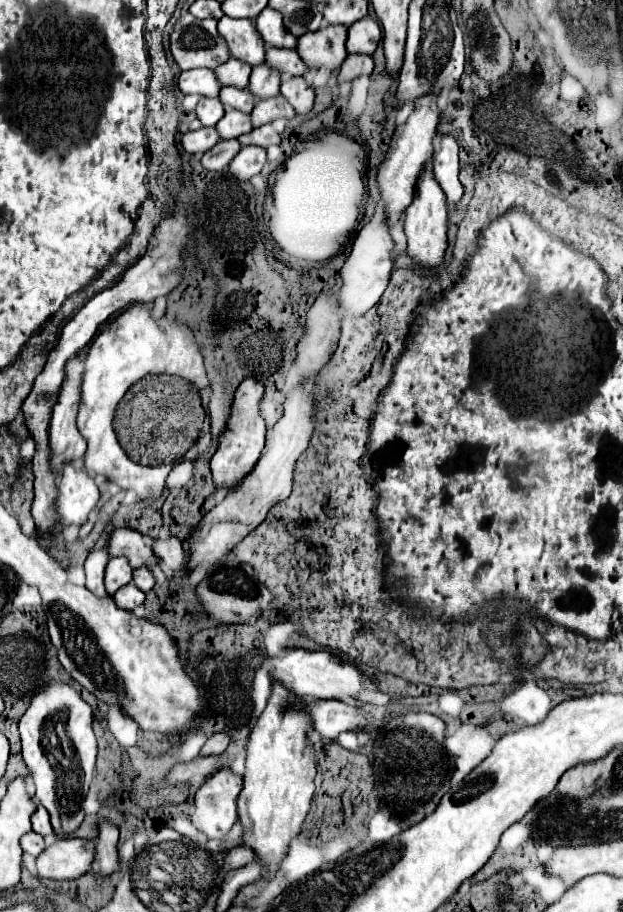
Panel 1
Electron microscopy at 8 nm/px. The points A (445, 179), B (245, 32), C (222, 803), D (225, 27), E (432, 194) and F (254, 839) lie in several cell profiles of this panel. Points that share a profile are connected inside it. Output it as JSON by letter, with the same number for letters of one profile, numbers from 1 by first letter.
{"A":1,"B":2,"C":3,"D":2,"E":4,"F":5}

